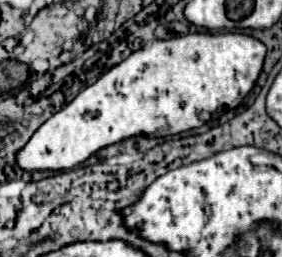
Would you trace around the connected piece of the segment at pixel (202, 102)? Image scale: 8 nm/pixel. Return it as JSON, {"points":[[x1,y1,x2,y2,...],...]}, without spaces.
{"points":[[197,33,153,41,47,119,17,153,17,163,27,171,65,171,99,149,135,135,167,137,201,127,205,123,201,113,241,105,263,69,265,53,259,39,243,33]]}

